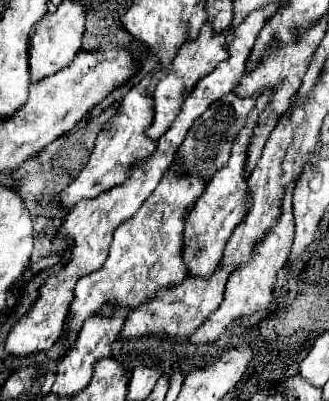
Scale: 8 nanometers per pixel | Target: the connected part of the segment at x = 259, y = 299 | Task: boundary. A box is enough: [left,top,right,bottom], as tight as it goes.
[189,184,293,346]

